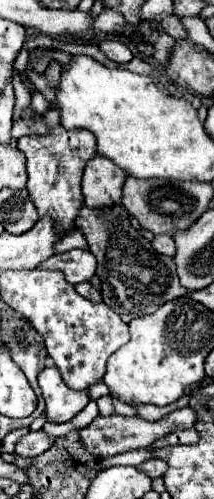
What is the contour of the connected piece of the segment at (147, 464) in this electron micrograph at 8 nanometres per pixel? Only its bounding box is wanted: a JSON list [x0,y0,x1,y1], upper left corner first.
[137,458,169,478]

